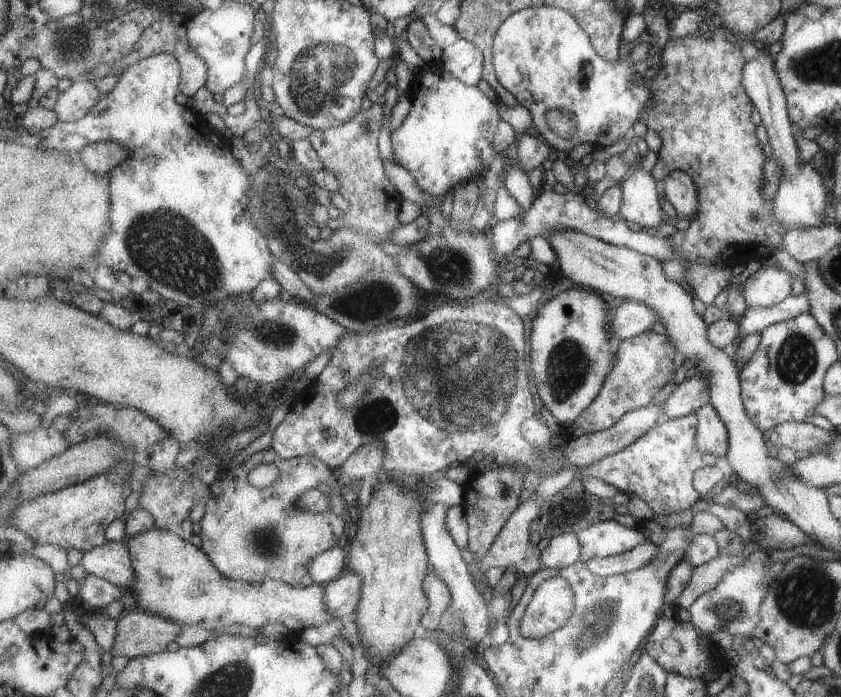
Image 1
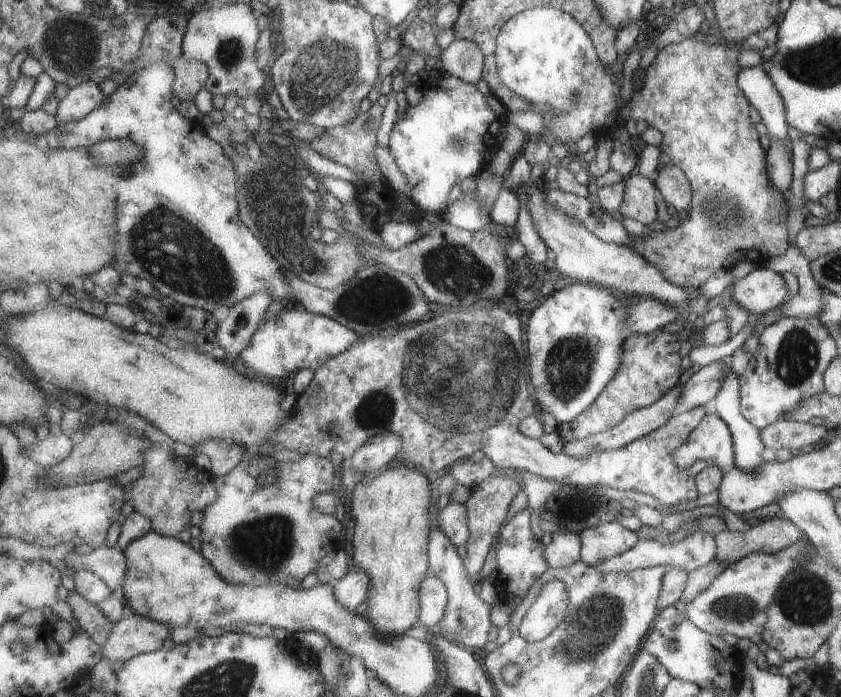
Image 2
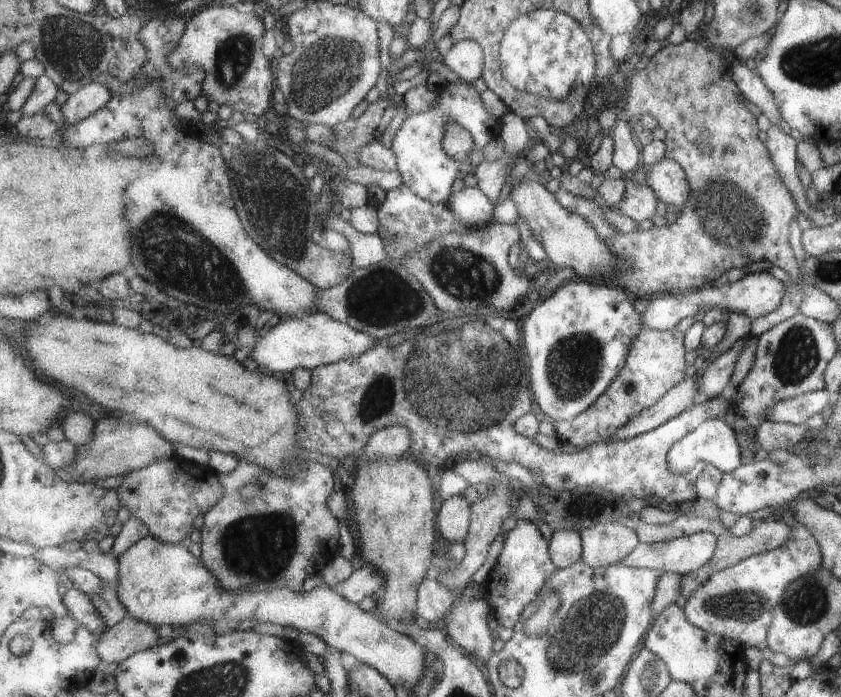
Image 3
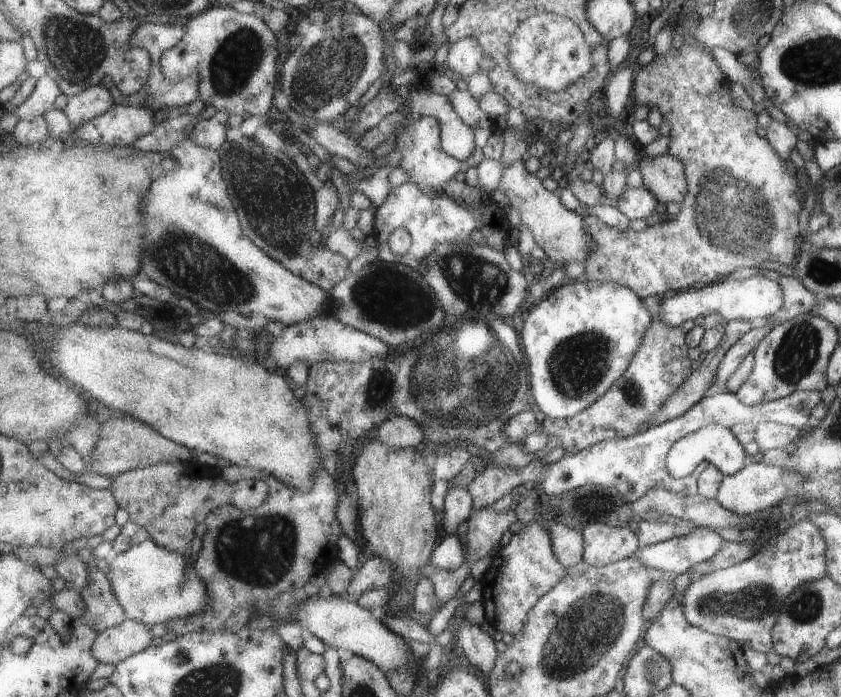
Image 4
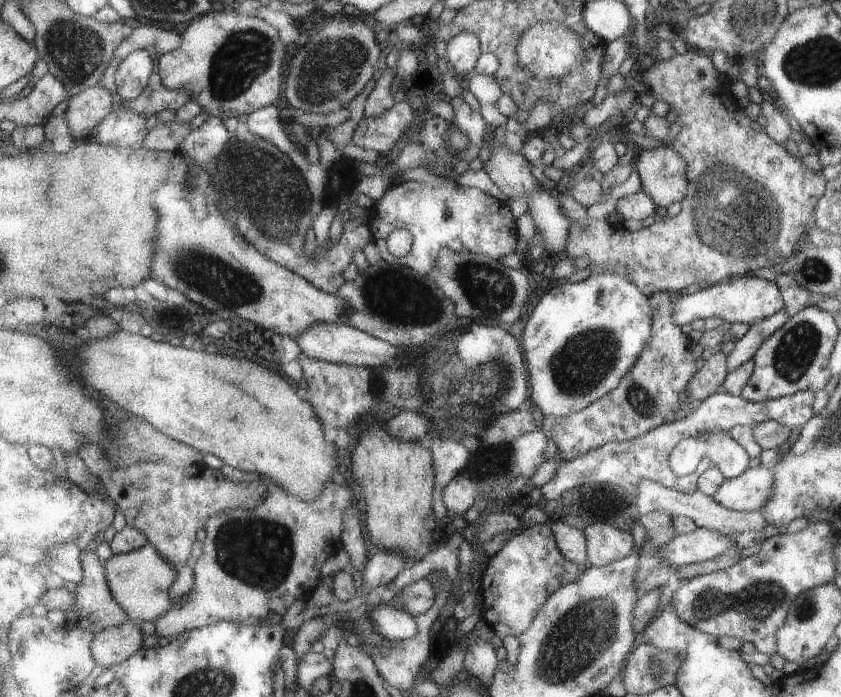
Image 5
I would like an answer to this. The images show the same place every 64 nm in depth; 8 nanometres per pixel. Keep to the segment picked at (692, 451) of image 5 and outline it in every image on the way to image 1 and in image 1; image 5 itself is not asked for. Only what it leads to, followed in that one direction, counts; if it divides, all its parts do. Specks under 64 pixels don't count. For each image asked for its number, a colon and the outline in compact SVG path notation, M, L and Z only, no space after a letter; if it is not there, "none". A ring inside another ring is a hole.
1: M711 404L699 410L699 430L695 438L695 454L699 456L717 456L725 460L729 452L729 432L725 420Z
2: M713 410L707 412L689 442L675 450L673 460L679 470L689 470L701 460L709 460L715 466L731 470L735 466L735 448L727 422Z
3: M723 418L705 420L697 430L693 430L683 440L679 440L669 452L669 468L675 474L687 474L695 466L701 466L701 462L719 468L723 474L737 470L737 466L743 464L743 454L741 454L739 444L737 444L737 434Z
4: M705 424L703 428L685 436L671 448L669 458L667 458L667 470L673 478L685 478L685 476L693 474L697 466L711 464L723 476L729 476L729 474L737 474L737 470L741 470L741 466L745 466L745 462L749 462L749 458L745 456L745 450L737 442L733 428L725 428L721 424Z

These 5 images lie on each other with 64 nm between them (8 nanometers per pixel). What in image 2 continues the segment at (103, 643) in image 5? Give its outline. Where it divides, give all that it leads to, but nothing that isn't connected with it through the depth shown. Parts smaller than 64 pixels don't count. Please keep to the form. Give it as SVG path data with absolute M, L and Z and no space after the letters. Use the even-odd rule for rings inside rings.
M127 614L119 624L115 624L111 638L103 646L103 656L111 662L129 662L139 654L157 652L169 638L171 626L155 622L151 618Z

